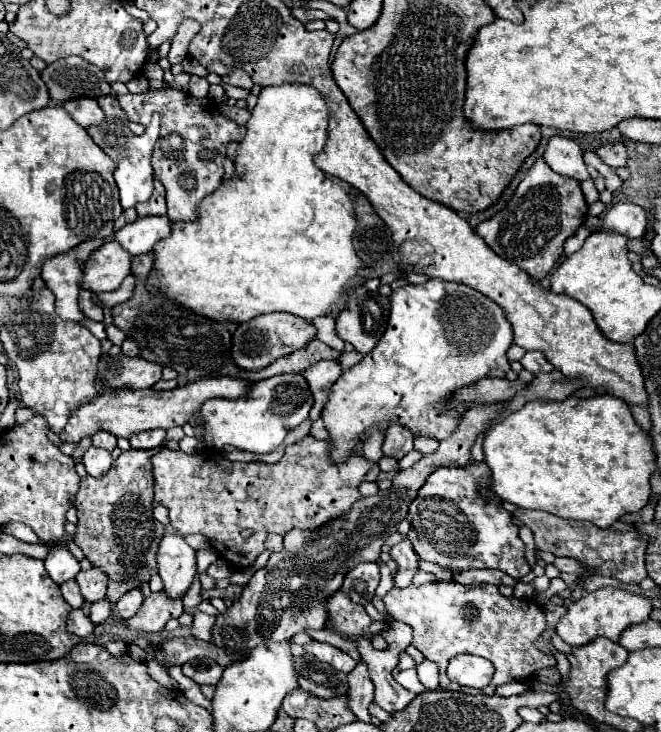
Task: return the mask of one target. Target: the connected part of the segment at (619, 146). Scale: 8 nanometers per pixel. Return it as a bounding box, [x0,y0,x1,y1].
[596,142,626,168]

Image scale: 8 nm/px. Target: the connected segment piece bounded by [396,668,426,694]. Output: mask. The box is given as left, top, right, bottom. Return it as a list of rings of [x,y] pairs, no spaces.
[[[410,668],[410,670],[402,670],[398,676],[396,676],[396,682],[398,684],[402,684],[404,688],[408,688],[408,690],[412,690],[414,692],[414,688],[418,690],[418,694],[422,694],[426,688],[420,684],[420,680],[418,680],[418,676],[416,676],[416,668]]]

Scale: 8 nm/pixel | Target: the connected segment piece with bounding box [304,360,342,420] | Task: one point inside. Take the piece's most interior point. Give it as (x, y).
(323, 374)

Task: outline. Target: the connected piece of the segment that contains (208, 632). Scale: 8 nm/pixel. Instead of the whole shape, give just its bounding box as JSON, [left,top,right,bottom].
[192,612,214,642]

